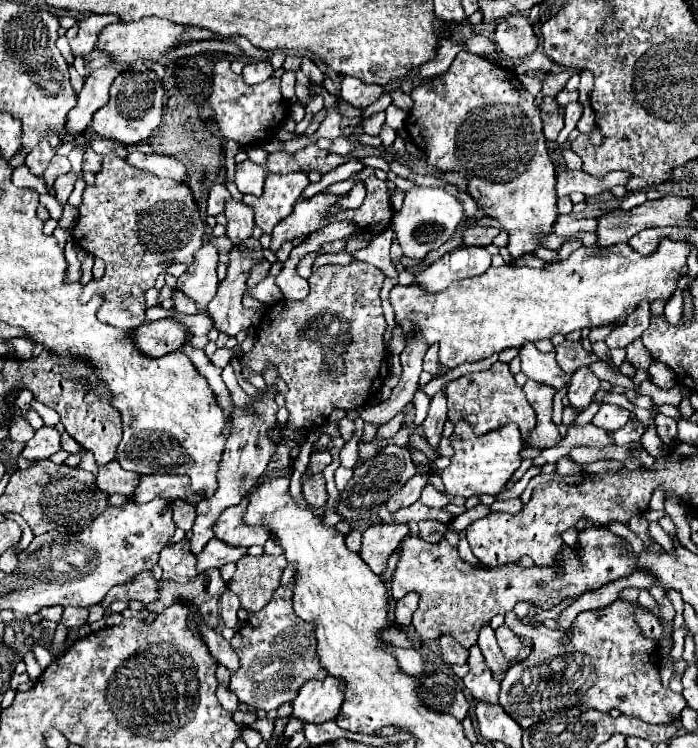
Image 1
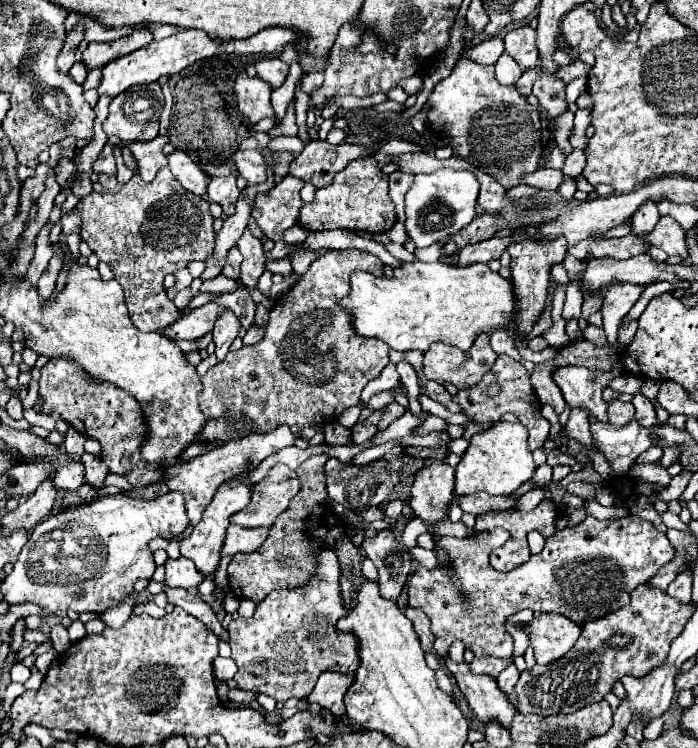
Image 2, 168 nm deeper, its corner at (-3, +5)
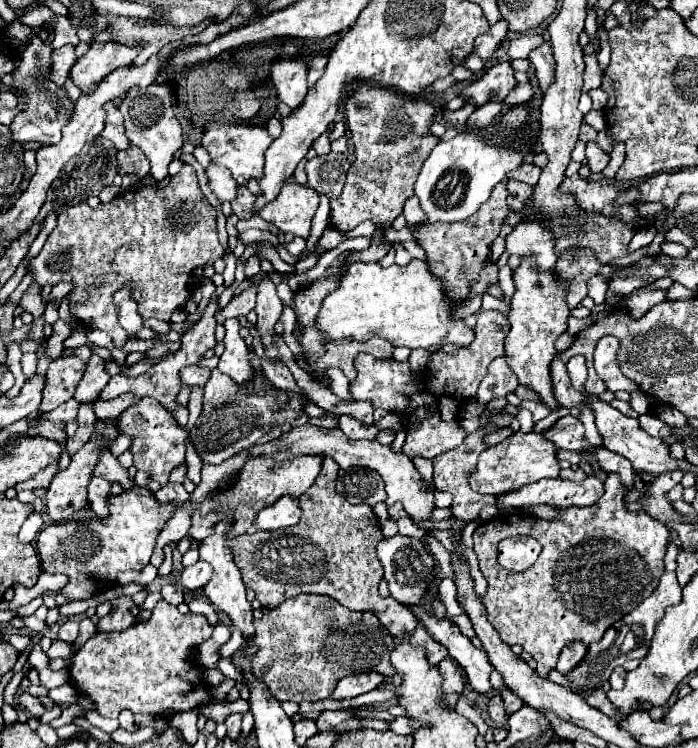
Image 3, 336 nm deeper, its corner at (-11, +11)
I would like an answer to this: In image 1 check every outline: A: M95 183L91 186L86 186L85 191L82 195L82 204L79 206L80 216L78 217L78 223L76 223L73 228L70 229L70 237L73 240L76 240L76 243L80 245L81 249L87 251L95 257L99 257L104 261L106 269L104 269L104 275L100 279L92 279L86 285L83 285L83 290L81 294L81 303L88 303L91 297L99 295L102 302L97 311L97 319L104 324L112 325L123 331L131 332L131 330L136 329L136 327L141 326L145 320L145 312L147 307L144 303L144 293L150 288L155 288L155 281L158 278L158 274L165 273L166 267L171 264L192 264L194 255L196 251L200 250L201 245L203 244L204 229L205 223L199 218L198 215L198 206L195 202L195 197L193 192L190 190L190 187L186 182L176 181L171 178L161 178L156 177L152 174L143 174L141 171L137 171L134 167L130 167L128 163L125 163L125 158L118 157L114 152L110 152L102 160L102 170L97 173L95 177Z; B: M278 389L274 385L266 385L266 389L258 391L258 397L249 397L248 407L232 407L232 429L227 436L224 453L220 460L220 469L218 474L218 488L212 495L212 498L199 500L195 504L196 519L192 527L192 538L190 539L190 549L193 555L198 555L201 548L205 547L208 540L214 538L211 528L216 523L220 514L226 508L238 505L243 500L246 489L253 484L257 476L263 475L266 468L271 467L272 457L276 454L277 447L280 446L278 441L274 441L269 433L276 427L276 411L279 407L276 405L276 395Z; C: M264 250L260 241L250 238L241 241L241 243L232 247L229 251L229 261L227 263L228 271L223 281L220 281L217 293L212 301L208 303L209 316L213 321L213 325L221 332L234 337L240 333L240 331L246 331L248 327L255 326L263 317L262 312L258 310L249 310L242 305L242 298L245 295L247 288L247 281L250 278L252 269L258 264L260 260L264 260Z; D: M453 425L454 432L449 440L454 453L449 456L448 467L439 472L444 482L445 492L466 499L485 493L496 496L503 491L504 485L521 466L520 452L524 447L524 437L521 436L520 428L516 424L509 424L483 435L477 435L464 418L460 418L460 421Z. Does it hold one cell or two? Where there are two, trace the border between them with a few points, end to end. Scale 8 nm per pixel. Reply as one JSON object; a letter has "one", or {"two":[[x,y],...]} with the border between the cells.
{"A":"one","B":"one","C":"one","D":"one"}

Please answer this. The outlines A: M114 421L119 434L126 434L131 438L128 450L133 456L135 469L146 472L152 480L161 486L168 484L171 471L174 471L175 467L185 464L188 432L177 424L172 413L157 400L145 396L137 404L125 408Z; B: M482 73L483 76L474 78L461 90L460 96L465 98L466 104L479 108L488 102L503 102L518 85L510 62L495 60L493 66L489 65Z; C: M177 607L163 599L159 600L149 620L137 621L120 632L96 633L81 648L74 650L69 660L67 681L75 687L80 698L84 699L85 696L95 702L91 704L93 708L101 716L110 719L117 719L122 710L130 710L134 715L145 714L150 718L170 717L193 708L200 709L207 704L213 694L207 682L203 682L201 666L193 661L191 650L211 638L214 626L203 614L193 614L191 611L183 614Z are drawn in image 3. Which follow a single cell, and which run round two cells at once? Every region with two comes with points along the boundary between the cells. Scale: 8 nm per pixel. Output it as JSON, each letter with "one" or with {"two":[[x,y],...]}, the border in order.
{"A":"one","B":"one","C":"one"}

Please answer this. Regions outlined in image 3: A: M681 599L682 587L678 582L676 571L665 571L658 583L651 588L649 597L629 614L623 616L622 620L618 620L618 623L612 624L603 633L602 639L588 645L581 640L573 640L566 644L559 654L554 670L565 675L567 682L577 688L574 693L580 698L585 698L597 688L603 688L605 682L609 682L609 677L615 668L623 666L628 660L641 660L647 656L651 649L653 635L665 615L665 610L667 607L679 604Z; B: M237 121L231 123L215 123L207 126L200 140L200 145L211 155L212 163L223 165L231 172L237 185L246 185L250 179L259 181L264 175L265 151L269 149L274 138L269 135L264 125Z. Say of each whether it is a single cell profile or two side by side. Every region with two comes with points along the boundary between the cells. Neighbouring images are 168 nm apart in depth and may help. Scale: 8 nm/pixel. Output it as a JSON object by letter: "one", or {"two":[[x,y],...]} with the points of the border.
{"A":{"two":[[587,645],[585,655],[564,674]]},"B":"one"}

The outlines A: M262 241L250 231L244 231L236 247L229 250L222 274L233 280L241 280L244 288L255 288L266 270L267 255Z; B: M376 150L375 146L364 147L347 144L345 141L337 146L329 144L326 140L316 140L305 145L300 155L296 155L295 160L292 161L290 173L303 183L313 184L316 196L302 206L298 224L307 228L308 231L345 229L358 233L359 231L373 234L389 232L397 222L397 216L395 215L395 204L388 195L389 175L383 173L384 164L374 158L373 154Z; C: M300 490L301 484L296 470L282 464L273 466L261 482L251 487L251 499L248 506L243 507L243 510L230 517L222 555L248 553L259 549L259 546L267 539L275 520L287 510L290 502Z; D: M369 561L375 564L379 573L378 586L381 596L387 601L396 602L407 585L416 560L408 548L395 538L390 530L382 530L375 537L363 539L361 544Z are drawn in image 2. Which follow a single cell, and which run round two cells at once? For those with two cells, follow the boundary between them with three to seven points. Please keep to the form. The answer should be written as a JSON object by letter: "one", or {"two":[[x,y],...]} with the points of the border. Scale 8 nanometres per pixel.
{"A":{"two":[[236,247],[242,256],[239,267],[240,278]]},"B":{"two":[[373,153],[367,153],[355,158],[334,176],[331,183],[316,189]]},"C":{"two":[[230,523],[234,522],[247,527],[264,526],[269,529]]},"D":"one"}

